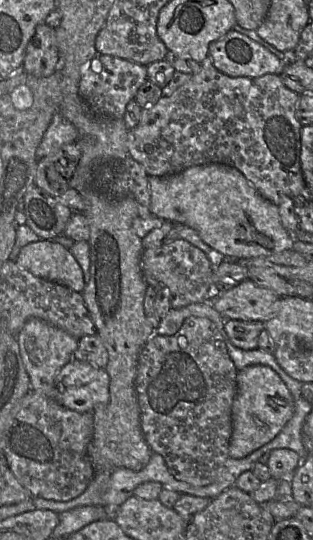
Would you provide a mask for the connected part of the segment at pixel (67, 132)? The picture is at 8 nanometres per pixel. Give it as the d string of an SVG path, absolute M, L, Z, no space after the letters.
M58 111L54 114L37 147L36 158L40 160L65 144L75 143L77 139L76 127Z

